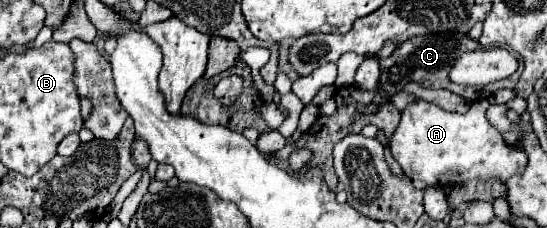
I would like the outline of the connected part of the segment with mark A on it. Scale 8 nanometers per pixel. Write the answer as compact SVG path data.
M487 99L472 103L467 114L447 112L427 100L413 100L401 112L401 122L391 136L391 154L411 180L423 180L429 186L459 186L469 180L501 180L523 172L527 156L521 148L511 148L486 118Z

